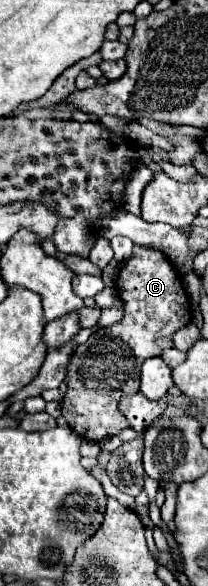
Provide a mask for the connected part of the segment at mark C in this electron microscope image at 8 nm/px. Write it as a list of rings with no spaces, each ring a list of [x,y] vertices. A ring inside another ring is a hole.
[[[134,246],[132,258],[128,258],[120,270],[116,288],[120,292],[120,298],[124,302],[124,318],[112,326],[106,326],[98,332],[94,332],[84,344],[80,344],[74,354],[70,356],[70,362],[66,366],[66,398],[62,400],[62,416],[68,420],[70,428],[76,430],[82,438],[100,442],[104,438],[116,436],[122,430],[130,428],[128,420],[118,410],[120,398],[134,394],[140,390],[140,366],[146,358],[160,356],[164,350],[172,348],[172,336],[176,330],[186,326],[192,318],[190,314],[190,298],[184,290],[182,278],[174,264],[160,252],[148,246]]]

